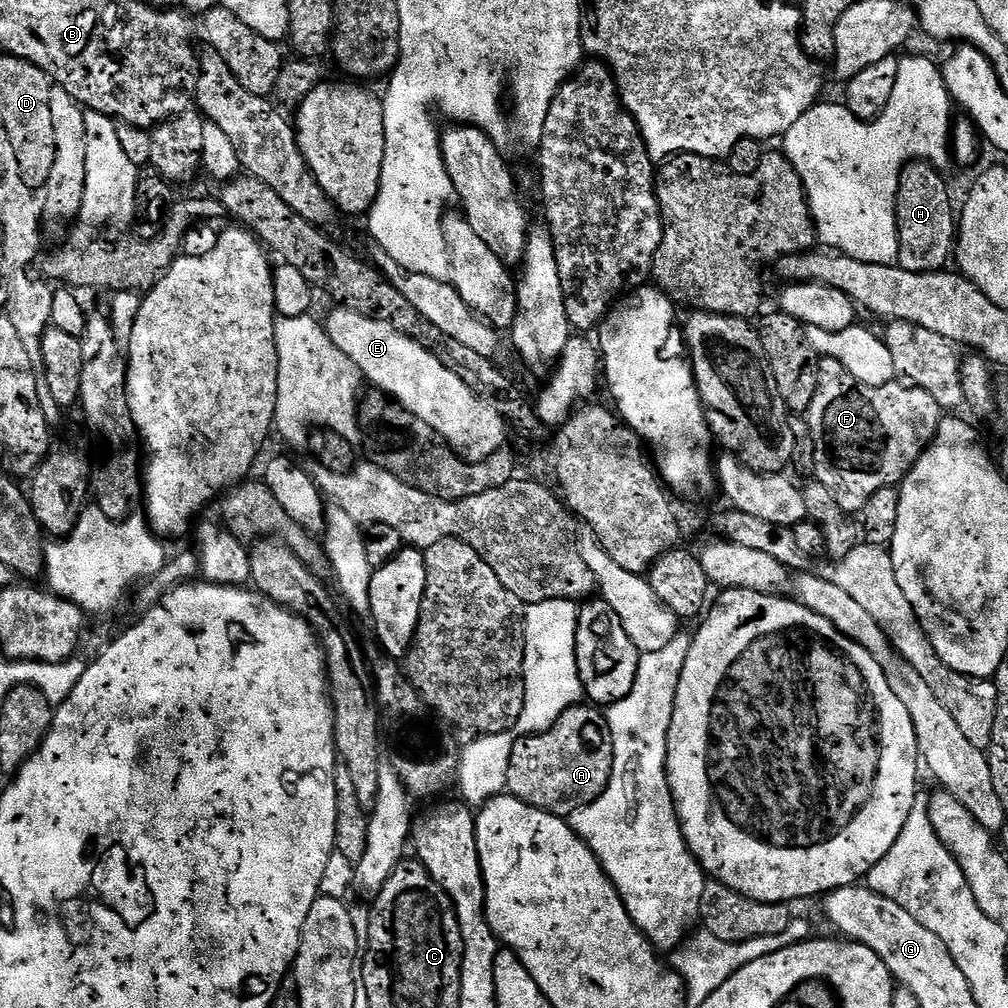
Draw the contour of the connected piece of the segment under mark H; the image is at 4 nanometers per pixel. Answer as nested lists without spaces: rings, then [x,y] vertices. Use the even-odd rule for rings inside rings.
[[[913,160],[900,171],[896,195],[896,229],[898,230],[899,267],[911,272],[942,272],[954,256],[958,235],[954,227],[954,208],[948,184],[940,177],[939,167],[923,160]]]

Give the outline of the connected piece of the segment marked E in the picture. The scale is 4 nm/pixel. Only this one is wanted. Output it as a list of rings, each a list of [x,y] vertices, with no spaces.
[[[336,306],[332,310],[326,319],[330,342],[334,342],[350,362],[354,362],[361,377],[367,383],[369,380],[373,389],[387,394],[410,410],[410,414],[422,418],[426,426],[433,428],[466,460],[485,460],[490,454],[501,451],[505,445],[506,421],[493,407],[482,402],[453,371],[446,370],[431,350],[424,349],[386,322],[378,322],[344,307]]]

